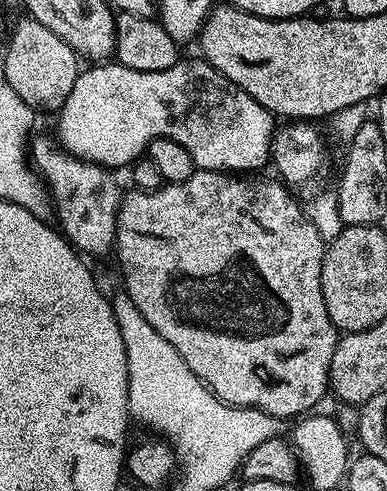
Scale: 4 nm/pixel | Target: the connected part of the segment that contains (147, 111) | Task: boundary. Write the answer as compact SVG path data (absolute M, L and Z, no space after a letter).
M203 59L197 61L177 60L174 67L170 67L166 71L134 71L130 67L119 63L96 63L86 68L79 74L77 82L74 83L73 90L70 91L69 97L58 110L58 118L56 121L56 133L59 148L65 153L72 153L78 159L83 161L92 161L96 165L102 165L109 171L117 171L125 165L131 166L133 163L141 160L147 154L148 145L152 141L156 141L160 137L170 139L174 143L178 143L182 147L186 147L186 151L190 151L190 155L194 159L197 170L209 169L215 173L227 173L229 175L244 175L249 171L260 171L265 164L269 164L272 155L272 139L278 128L277 122L274 120L274 114L266 107L262 107L262 103L258 103L258 99L254 99L250 95L246 95L246 91L242 91L234 83L230 83L227 79L217 71L214 66L208 64Z

